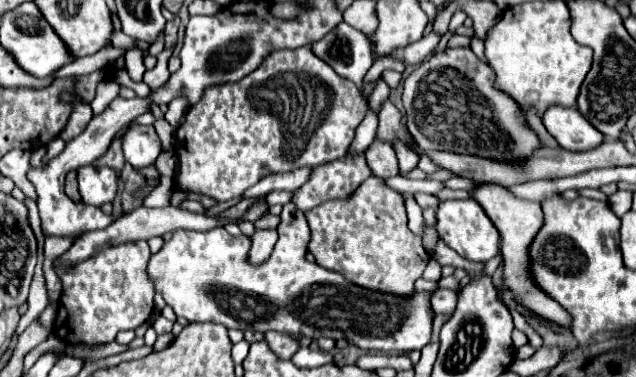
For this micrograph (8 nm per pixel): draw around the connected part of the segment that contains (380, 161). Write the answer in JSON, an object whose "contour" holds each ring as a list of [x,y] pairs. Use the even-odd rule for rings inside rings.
{"contour":[[[374,142],[366,150],[366,162],[368,162],[368,168],[372,170],[374,176],[390,178],[390,176],[398,174],[398,158],[396,158],[394,148],[388,144]]]}

